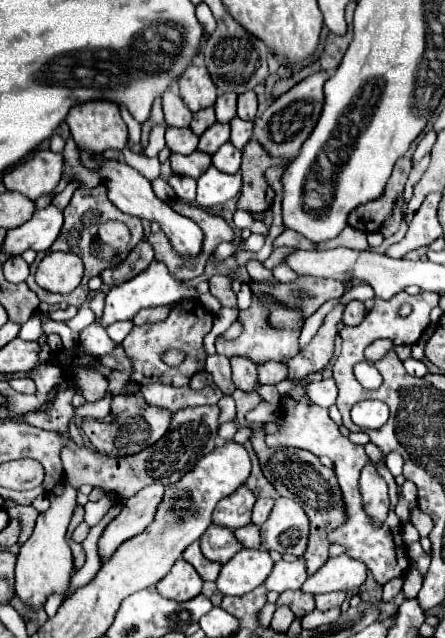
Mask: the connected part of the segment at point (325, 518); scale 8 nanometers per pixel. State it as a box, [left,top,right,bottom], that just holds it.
[233,390,347,574]

